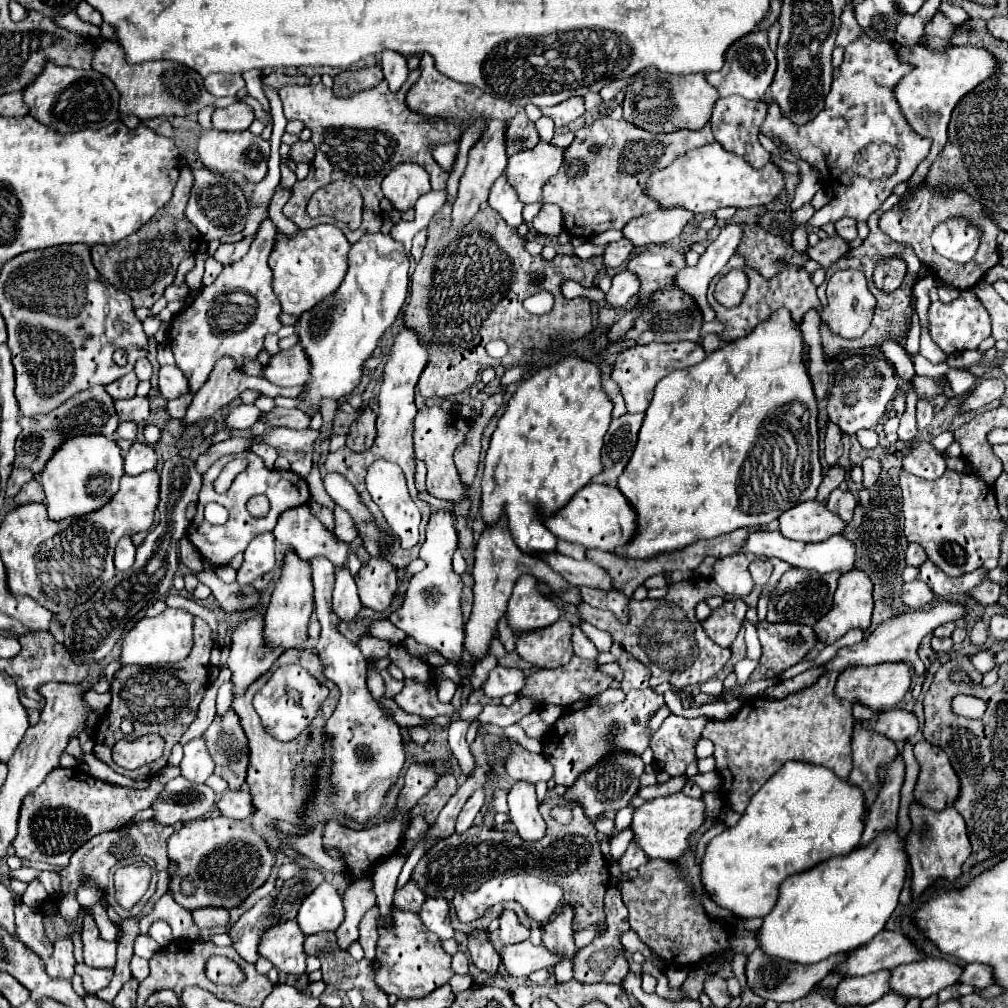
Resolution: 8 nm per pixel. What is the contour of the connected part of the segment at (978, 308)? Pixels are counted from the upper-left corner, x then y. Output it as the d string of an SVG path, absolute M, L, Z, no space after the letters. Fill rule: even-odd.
M963 290L959 298L955 298L951 304L943 302L931 302L929 306L929 318L927 318L927 330L931 334L931 340L945 352L955 354L963 350L975 350L985 338L991 336L991 318L979 298L975 298L973 290Z

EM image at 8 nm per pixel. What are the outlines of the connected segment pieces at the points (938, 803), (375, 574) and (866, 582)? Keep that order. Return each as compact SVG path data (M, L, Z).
M923 740L915 744L915 760L919 762L919 776L913 790L915 800L933 810L953 806L959 796L959 778L947 754Z
M371 558L369 564L361 568L355 582L361 602L375 612L385 612L397 590L397 572L389 562Z
M853 570L849 574L841 574L839 576L839 586L835 590L835 600L833 600L833 606L829 610L829 614L825 614L815 626L815 636L821 644L833 644L837 642L839 638L843 638L849 630L863 630L867 632L869 630L869 624L871 624L871 612L873 612L873 582L869 580L869 576L861 570Z

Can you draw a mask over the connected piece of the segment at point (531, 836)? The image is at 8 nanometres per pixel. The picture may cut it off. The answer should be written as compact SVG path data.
M515 782L509 790L509 816L523 840L539 840L545 836L545 822L537 806L535 786L531 782Z

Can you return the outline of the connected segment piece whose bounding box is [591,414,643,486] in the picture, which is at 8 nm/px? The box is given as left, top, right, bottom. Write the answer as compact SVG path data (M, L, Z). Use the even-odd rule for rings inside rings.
M625 414L621 418L613 418L611 426L605 434L605 446L601 450L603 472L597 474L591 482L615 486L619 474L627 466L633 448L637 444L637 432L641 428L643 414Z

